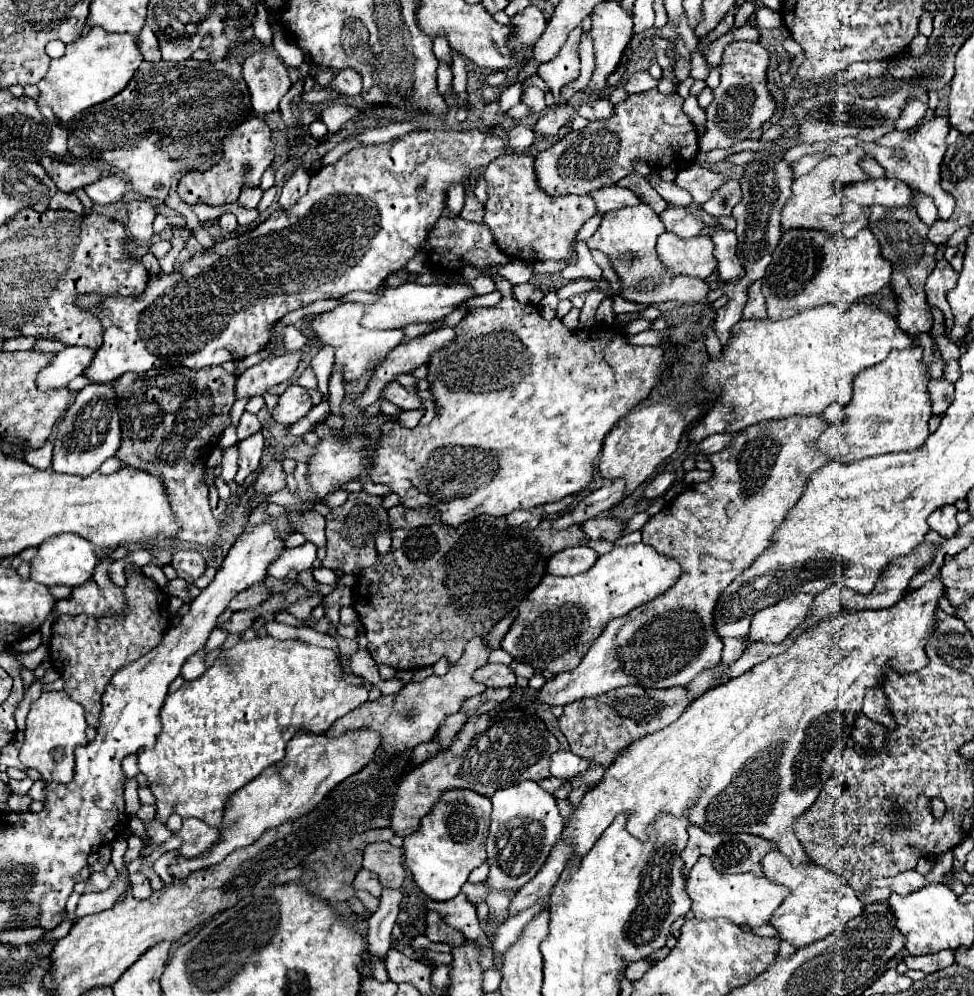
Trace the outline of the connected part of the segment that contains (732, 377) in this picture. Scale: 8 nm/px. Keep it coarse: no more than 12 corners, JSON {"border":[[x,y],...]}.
{"border":[[864,303],[742,319],[702,371],[692,441],[852,399],[920,345]]}

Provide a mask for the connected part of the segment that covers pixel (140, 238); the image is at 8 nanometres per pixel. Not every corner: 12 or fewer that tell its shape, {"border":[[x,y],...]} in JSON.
{"border":[[134,201],[128,207],[126,233],[138,241],[152,239],[154,205]]}

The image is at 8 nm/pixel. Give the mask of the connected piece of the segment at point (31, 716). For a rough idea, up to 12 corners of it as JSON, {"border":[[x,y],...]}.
{"border":[[44,691],[26,719],[20,761],[70,783],[88,743],[84,707]]}

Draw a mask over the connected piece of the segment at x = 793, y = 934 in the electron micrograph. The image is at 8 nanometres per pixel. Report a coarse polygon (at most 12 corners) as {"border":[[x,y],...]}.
{"border":[[778,847],[760,865],[786,885],[770,923],[796,949],[862,915],[856,891]]}

